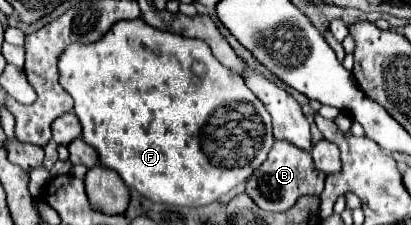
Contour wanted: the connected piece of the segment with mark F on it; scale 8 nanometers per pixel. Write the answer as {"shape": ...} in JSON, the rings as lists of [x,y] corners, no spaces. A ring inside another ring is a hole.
{"shape":[[[135,18],[117,22],[97,42],[71,44],[59,56],[59,84],[75,100],[73,112],[83,126],[83,140],[97,150],[99,162],[115,170],[127,188],[137,190],[151,202],[169,206],[207,206],[219,200],[265,162],[275,142],[271,116],[263,102],[245,86],[237,72],[231,72],[215,60],[205,42],[201,42],[203,52],[195,48],[195,44],[199,42],[157,30],[145,20]],[[137,34],[145,34],[145,40],[139,40]],[[195,60],[205,66],[205,84],[201,84],[201,78],[197,78],[197,84],[191,80],[195,78]],[[235,102],[251,102],[261,118],[251,120],[249,126],[227,126],[221,120],[209,124],[209,118],[217,108]]]}

